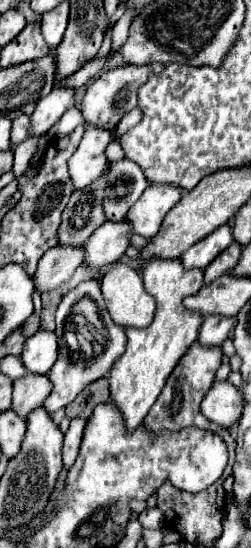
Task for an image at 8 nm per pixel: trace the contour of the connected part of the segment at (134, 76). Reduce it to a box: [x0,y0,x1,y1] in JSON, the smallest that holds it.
[82,64,152,130]

